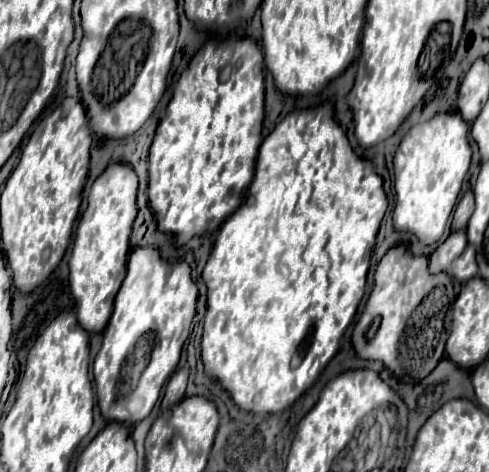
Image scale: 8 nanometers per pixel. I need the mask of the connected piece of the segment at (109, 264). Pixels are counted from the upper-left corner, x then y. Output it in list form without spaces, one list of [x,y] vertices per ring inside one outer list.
[[[111,163],[93,183],[89,205],[75,231],[69,259],[69,285],[77,303],[79,325],[89,333],[101,333],[111,317],[113,299],[125,279],[129,235],[137,217],[137,175],[127,163]]]

